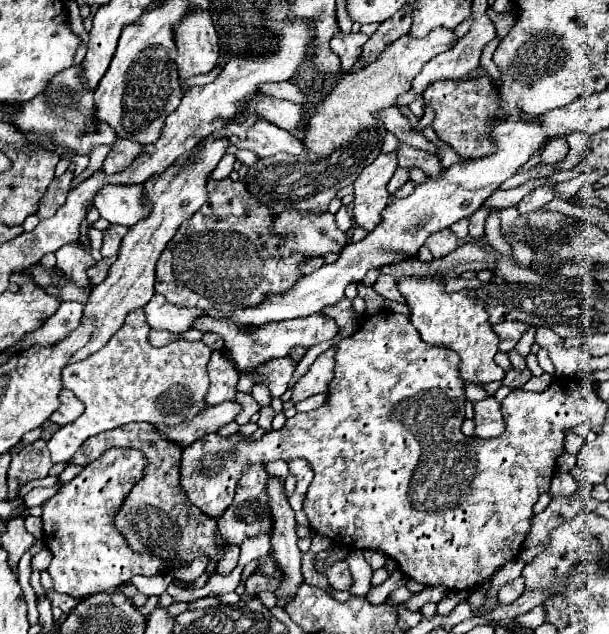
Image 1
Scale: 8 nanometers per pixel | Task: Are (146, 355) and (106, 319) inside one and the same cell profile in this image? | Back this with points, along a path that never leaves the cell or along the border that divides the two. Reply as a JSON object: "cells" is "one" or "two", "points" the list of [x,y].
{"cells":"two","points":[[73,363],[84,360],[103,348],[114,337],[115,332],[119,331],[119,328],[121,328],[126,320],[127,314],[143,307]]}

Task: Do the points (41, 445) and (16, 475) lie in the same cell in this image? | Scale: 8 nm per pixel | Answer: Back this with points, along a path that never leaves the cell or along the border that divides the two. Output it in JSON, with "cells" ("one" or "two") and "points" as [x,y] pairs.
{"cells":"one","points":[[15,467]]}

